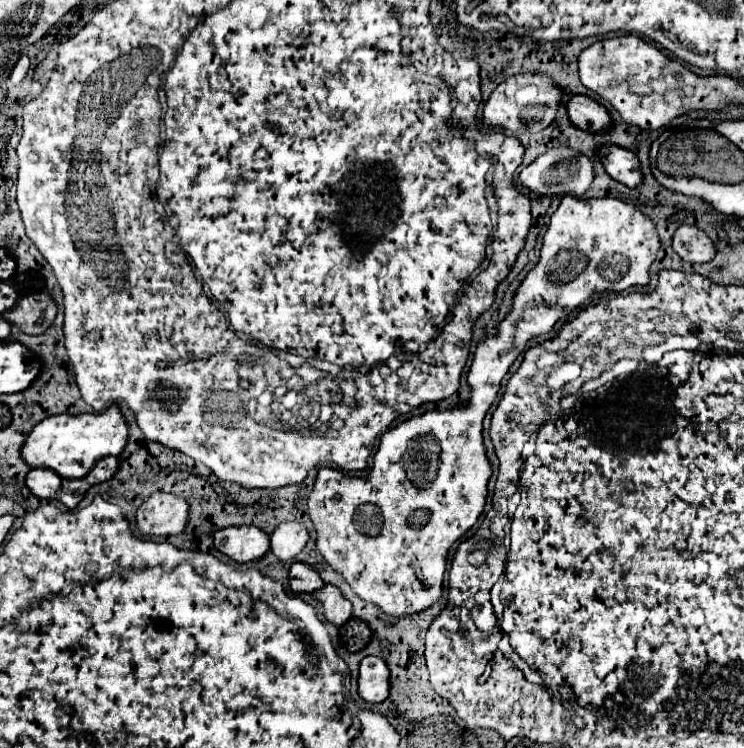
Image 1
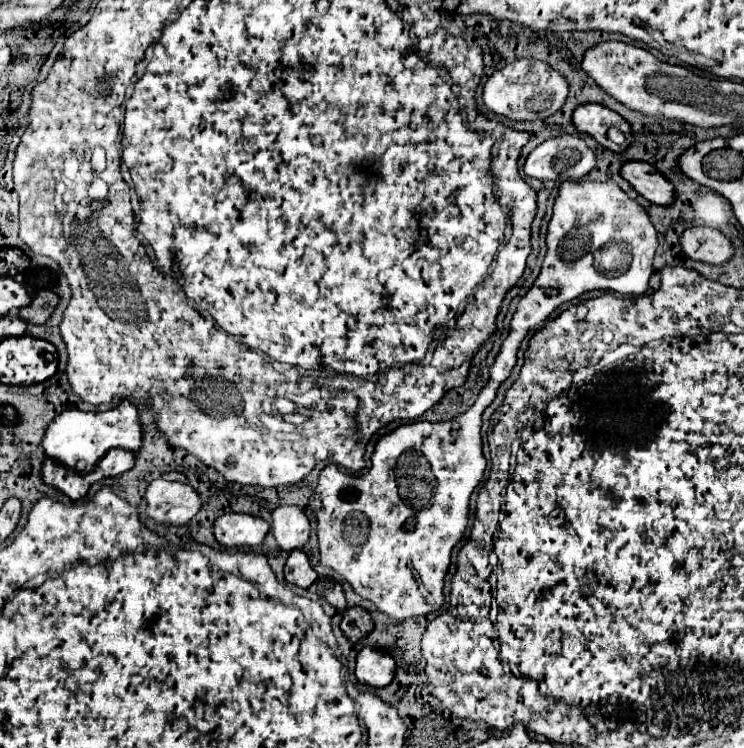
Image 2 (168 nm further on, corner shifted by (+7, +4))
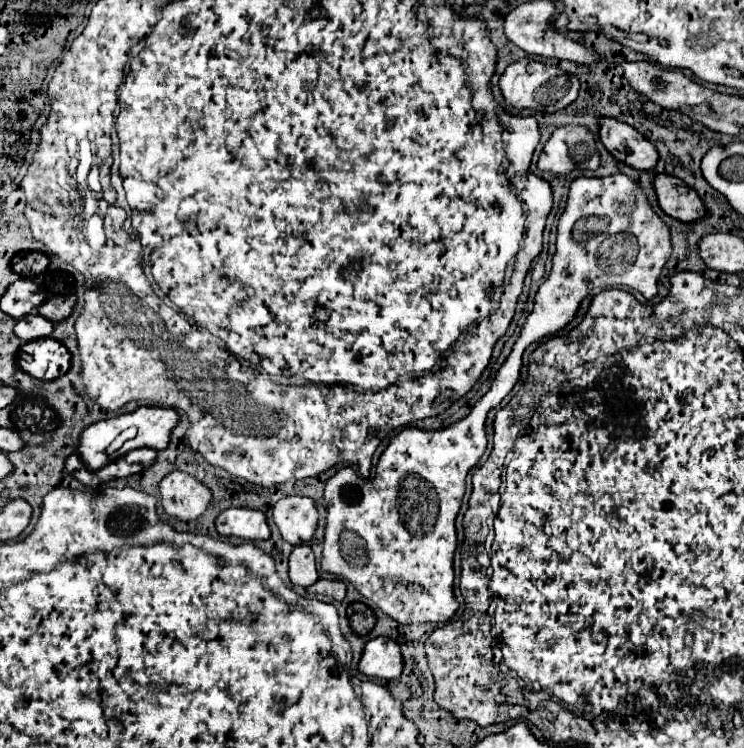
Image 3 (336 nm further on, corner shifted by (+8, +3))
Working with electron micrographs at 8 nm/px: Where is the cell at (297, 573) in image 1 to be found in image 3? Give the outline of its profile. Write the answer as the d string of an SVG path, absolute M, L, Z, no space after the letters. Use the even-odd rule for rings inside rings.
M308 545L294 547L290 555L290 581L298 587L310 587L318 581L318 571L314 565L314 553Z

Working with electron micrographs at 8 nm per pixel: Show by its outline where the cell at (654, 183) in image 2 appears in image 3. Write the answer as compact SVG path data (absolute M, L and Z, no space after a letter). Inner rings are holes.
M654 173L654 191L658 197L660 209L678 221L690 223L706 215L706 209L700 197L696 195L696 191L676 177Z

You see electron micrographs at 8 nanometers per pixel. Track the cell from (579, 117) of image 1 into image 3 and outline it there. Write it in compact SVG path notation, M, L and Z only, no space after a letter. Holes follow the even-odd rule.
M600 117L598 125L600 125L600 141L618 161L642 171L650 171L656 167L658 153L654 145L634 127L614 117Z

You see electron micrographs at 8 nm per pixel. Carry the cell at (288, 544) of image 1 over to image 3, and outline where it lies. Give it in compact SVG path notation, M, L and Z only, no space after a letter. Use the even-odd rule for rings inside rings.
M284 497L274 505L274 523L282 539L290 545L302 545L310 541L318 523L318 511L308 497Z

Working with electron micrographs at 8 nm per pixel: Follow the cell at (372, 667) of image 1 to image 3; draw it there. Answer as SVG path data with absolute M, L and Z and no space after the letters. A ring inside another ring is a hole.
M388 637L370 639L364 645L362 657L358 661L358 671L366 677L396 679L402 673L402 655L398 645Z

